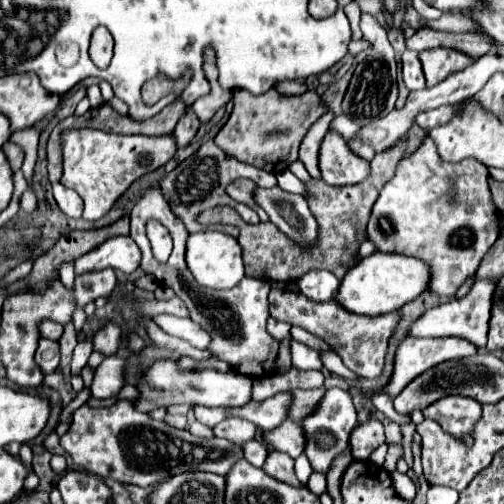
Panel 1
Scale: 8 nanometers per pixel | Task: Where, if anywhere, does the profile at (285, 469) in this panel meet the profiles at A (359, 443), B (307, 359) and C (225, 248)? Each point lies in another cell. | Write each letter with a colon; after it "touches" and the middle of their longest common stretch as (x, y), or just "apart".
A: apart
B: apart
C: apart

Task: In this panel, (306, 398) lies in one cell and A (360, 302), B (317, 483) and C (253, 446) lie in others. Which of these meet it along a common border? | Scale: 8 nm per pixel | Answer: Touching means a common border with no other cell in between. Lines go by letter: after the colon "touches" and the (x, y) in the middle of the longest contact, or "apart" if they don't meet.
A: apart
B: apart
C: apart

